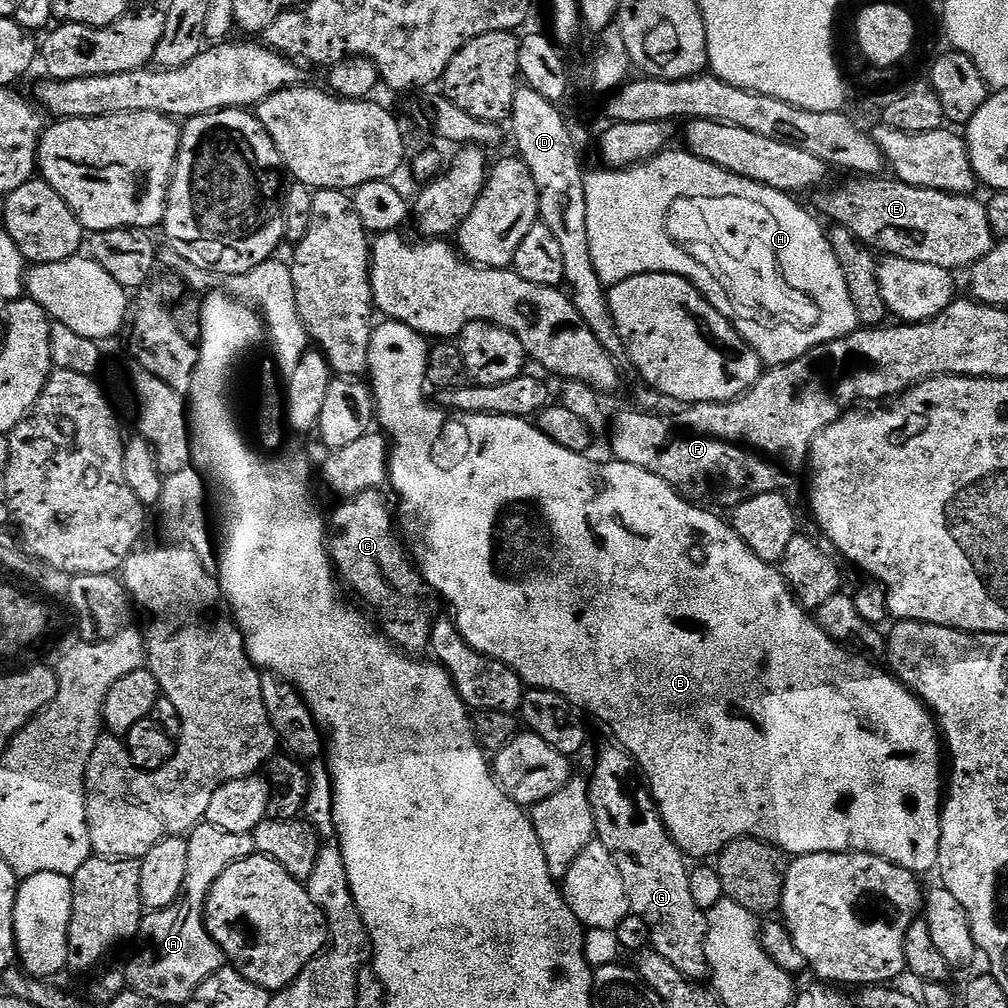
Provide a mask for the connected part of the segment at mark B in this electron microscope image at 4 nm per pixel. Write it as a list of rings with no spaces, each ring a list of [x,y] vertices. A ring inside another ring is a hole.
[[[385,319],[380,323],[377,323],[372,329],[372,337],[368,346],[366,376],[369,376],[367,379],[370,381],[370,391],[374,397],[375,415],[378,418],[380,415],[380,424],[385,428],[383,431],[390,437],[387,479],[390,484],[392,482],[392,488],[396,491],[397,498],[401,500],[401,510],[412,515],[408,520],[408,532],[412,535],[412,548],[410,544],[411,559],[414,564],[420,567],[420,572],[424,575],[425,582],[452,607],[453,614],[451,613],[451,615],[454,617],[454,623],[456,629],[460,632],[460,637],[470,646],[474,646],[474,650],[478,650],[484,656],[489,656],[491,660],[500,660],[506,666],[513,668],[520,675],[520,679],[524,681],[525,685],[554,690],[558,694],[570,698],[570,702],[576,705],[577,708],[581,710],[589,708],[602,723],[612,724],[613,734],[620,739],[617,740],[619,747],[623,748],[635,760],[636,767],[646,777],[646,783],[650,791],[652,791],[652,797],[656,803],[656,809],[660,812],[660,818],[664,821],[664,825],[668,827],[672,840],[680,847],[681,852],[689,857],[712,855],[712,857],[715,857],[724,851],[727,844],[733,844],[736,840],[751,838],[775,844],[781,852],[792,858],[805,856],[806,854],[818,854],[819,852],[869,852],[872,856],[881,856],[883,860],[888,860],[892,864],[897,864],[917,874],[928,872],[931,868],[933,871],[939,865],[940,810],[942,797],[946,792],[946,752],[942,747],[942,733],[928,707],[897,676],[893,676],[887,667],[881,666],[879,668],[876,665],[879,663],[859,654],[853,654],[839,642],[832,640],[830,634],[826,634],[820,629],[820,625],[809,615],[804,605],[797,600],[794,593],[792,593],[792,589],[784,581],[784,575],[781,574],[779,567],[764,564],[762,558],[758,558],[758,554],[754,554],[754,550],[750,550],[750,546],[746,546],[746,542],[742,542],[742,538],[738,538],[738,534],[732,529],[732,525],[727,519],[719,520],[714,513],[703,512],[702,509],[695,508],[690,501],[683,500],[680,497],[683,495],[662,478],[658,478],[638,466],[630,466],[629,464],[619,462],[595,464],[594,461],[587,460],[589,457],[585,453],[571,452],[554,442],[550,442],[550,438],[546,438],[546,434],[542,434],[535,423],[518,416],[465,416],[456,414],[451,417],[453,420],[448,420],[449,413],[447,411],[436,406],[427,408],[426,405],[420,404],[419,398],[416,397],[416,376],[418,380],[416,343],[421,343],[422,337],[419,332],[415,332],[410,326],[399,324],[396,320]]]

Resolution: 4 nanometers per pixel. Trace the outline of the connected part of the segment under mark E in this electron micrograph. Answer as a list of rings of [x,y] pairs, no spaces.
[[[848,178],[841,188],[825,187],[815,193],[815,211],[825,221],[833,220],[833,225],[850,230],[869,248],[884,256],[930,262],[930,266],[949,270],[968,270],[977,260],[990,254],[994,237],[988,206],[983,199],[975,200],[977,197],[972,194],[959,196],[910,186],[895,178],[884,179]]]

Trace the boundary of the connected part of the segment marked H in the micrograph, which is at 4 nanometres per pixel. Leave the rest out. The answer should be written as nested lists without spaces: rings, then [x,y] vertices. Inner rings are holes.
[[[665,150],[660,155],[645,160],[643,164],[633,164],[622,169],[604,166],[601,167],[601,172],[589,171],[585,175],[586,230],[590,234],[590,258],[594,258],[594,270],[598,270],[598,278],[605,286],[611,286],[622,282],[626,278],[634,278],[638,274],[646,274],[647,272],[669,272],[675,276],[683,277],[702,274],[698,278],[695,277],[696,288],[704,293],[704,296],[727,320],[732,322],[738,335],[756,351],[761,361],[768,366],[789,364],[798,358],[806,356],[809,350],[816,348],[820,344],[829,344],[832,340],[840,340],[844,336],[849,336],[851,332],[857,331],[858,321],[854,310],[854,302],[850,302],[850,290],[846,290],[846,278],[842,278],[838,258],[834,258],[834,250],[828,241],[828,232],[826,228],[823,228],[825,225],[811,211],[808,213],[796,201],[799,199],[793,198],[789,193],[768,188],[765,184],[759,184],[753,180],[730,174],[710,162],[699,160],[697,156],[692,155],[687,150],[681,150],[681,152],[672,151]],[[673,220],[684,223],[688,228],[678,230],[672,228]],[[707,224],[708,232],[700,232],[700,228],[706,227]],[[784,300],[786,302],[790,300],[790,304],[796,308],[796,310],[792,310],[794,316],[790,316],[790,312],[788,314],[784,312],[784,310],[788,310],[786,306],[790,306],[790,304],[784,304]],[[804,302],[810,302],[814,314],[804,314]]]

